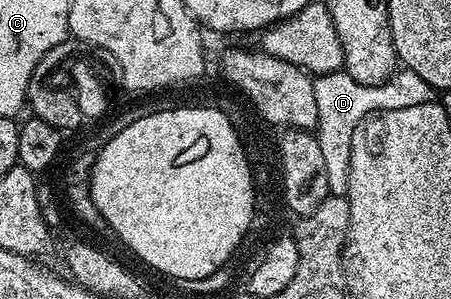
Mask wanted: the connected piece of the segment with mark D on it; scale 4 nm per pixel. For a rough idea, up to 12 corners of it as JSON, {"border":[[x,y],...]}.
{"border":[[405,69],[380,85],[313,80],[330,194],[345,196],[352,135],[369,115],[435,98]]}

